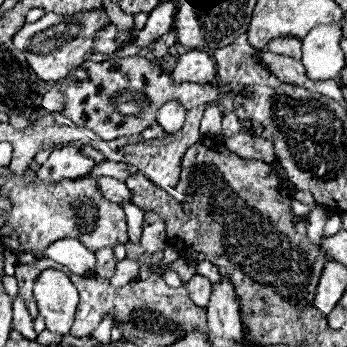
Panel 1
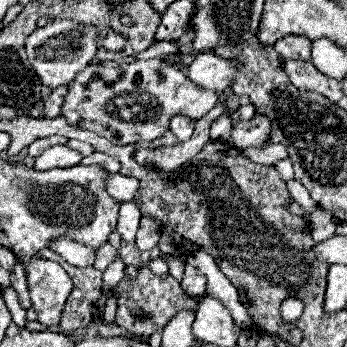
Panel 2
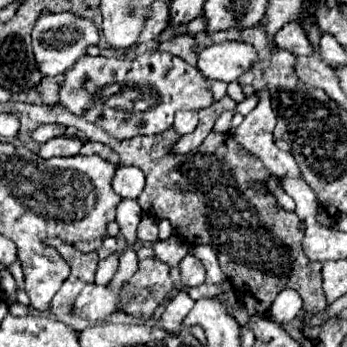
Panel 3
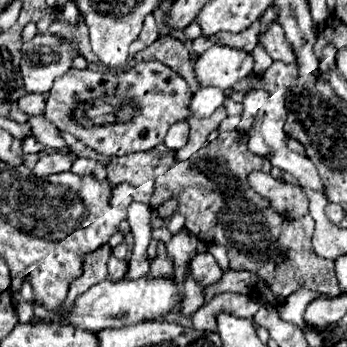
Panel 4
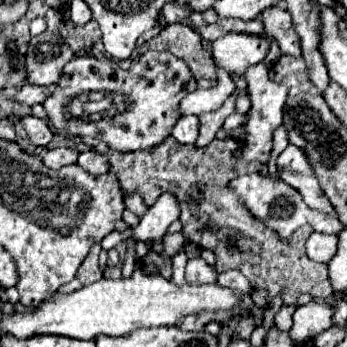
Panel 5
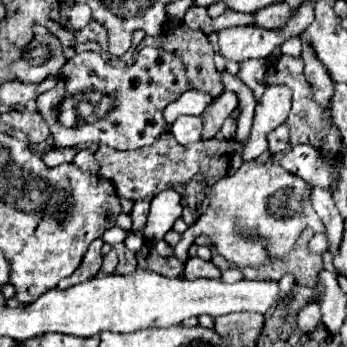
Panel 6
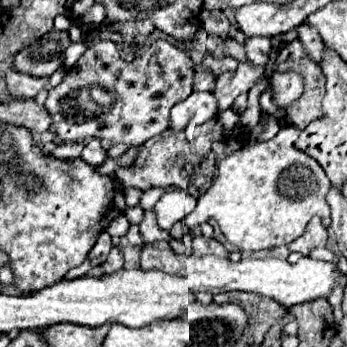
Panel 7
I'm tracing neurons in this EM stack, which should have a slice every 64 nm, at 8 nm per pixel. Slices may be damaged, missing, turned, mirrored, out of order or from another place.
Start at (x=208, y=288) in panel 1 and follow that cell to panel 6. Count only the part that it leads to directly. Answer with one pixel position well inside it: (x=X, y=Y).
(x=196, y=268)

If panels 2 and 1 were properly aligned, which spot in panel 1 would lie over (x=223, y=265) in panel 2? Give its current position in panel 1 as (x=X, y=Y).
(x=231, y=271)

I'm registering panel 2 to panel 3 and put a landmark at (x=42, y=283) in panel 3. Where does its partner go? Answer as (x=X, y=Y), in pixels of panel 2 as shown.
(x=45, y=294)

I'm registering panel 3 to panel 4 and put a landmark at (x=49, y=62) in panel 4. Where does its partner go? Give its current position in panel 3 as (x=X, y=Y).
(x=61, y=45)

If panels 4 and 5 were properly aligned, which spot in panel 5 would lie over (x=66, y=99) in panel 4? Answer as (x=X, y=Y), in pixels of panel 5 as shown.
(x=75, y=92)

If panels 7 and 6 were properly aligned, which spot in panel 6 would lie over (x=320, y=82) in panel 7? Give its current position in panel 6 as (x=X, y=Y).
(x=308, y=99)

